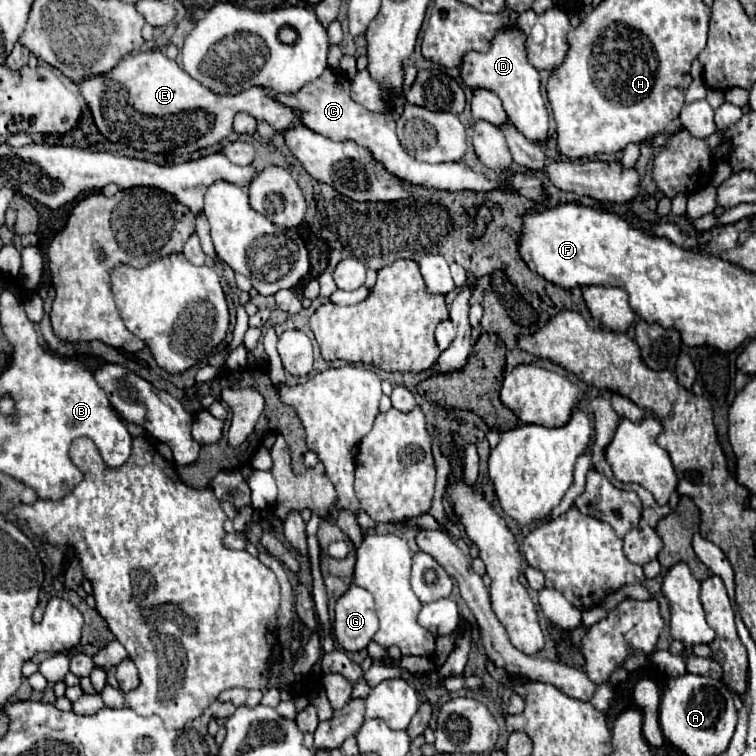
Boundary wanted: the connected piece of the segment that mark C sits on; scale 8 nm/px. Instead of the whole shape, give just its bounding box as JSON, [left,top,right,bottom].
[276,68,546,202]

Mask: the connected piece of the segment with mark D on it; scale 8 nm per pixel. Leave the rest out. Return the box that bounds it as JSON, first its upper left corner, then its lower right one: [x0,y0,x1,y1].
[462,28,548,142]

